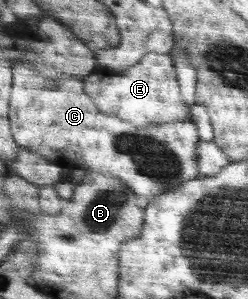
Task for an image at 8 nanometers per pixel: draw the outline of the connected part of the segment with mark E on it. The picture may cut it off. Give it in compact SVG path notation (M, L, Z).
M150 53L140 64L122 72L102 68L95 71L85 83L89 95L97 101L97 107L103 113L115 113L117 117L134 123L137 127L149 127L153 123L179 123L193 117L189 105L181 95L172 54Z

